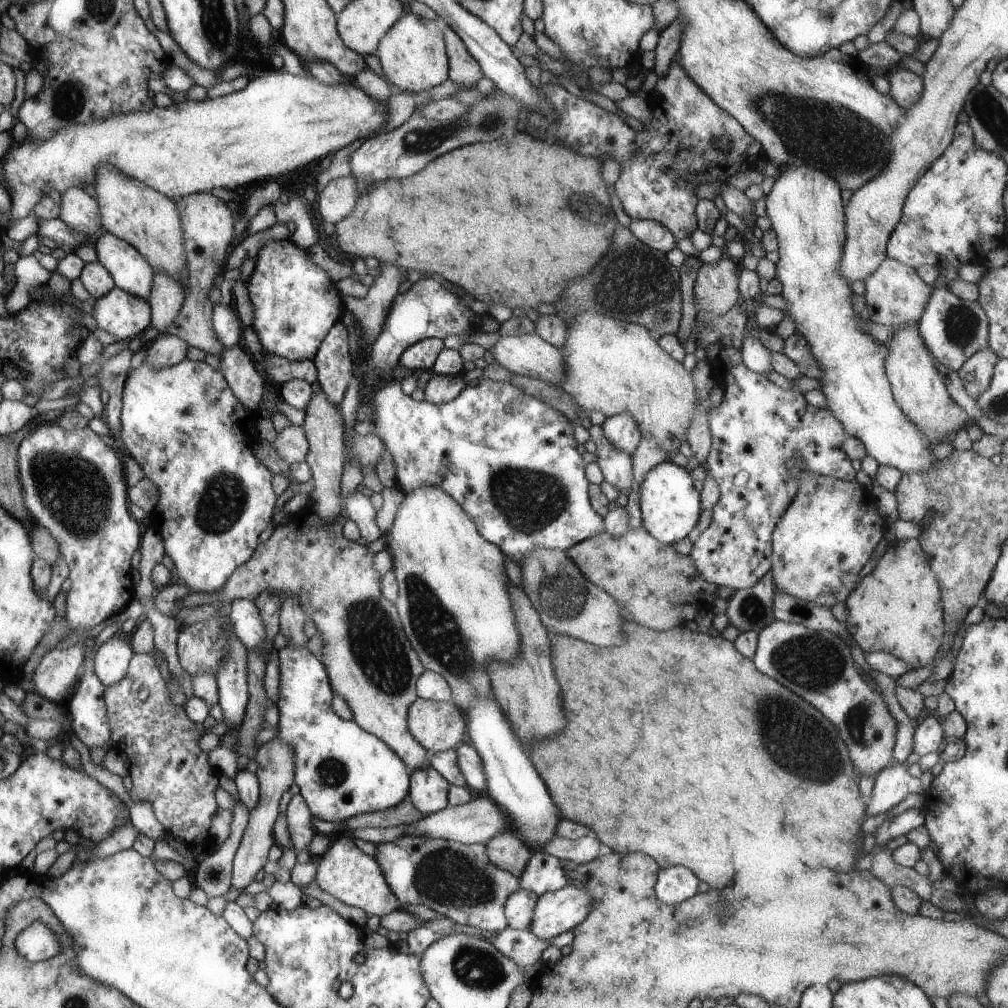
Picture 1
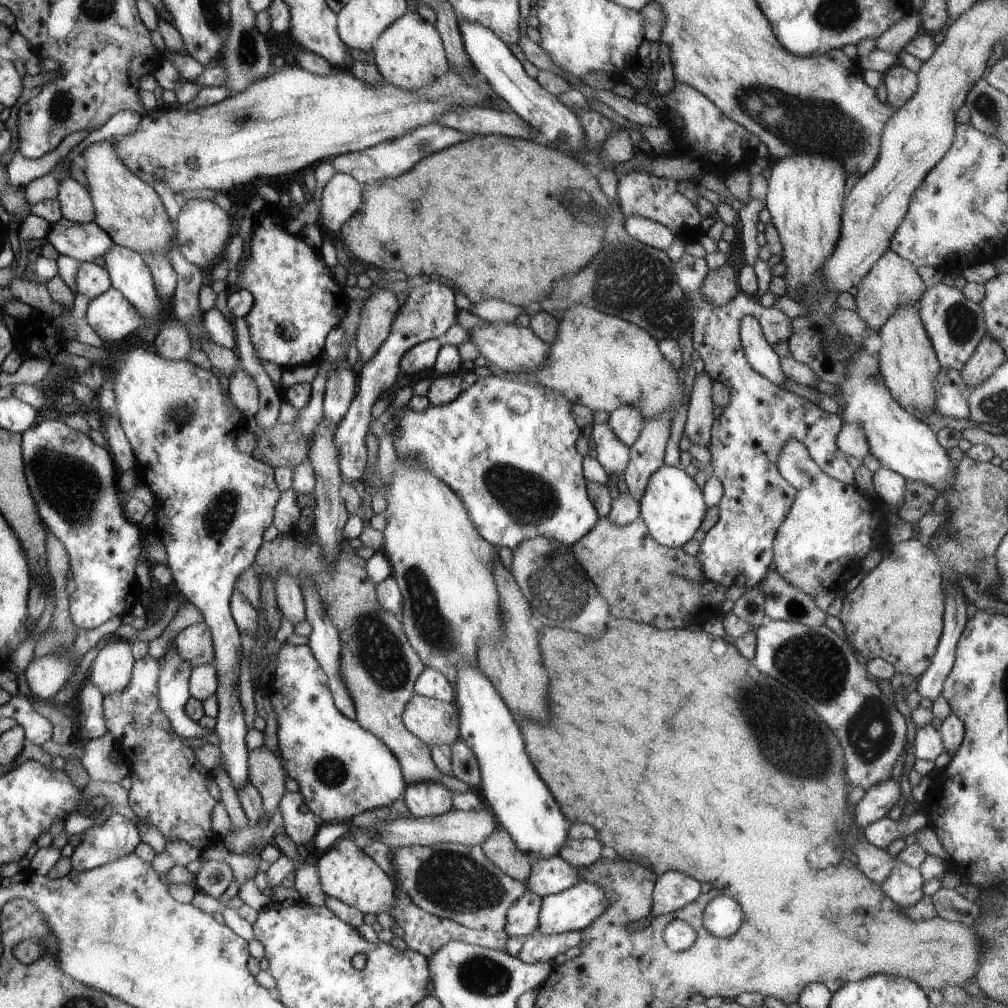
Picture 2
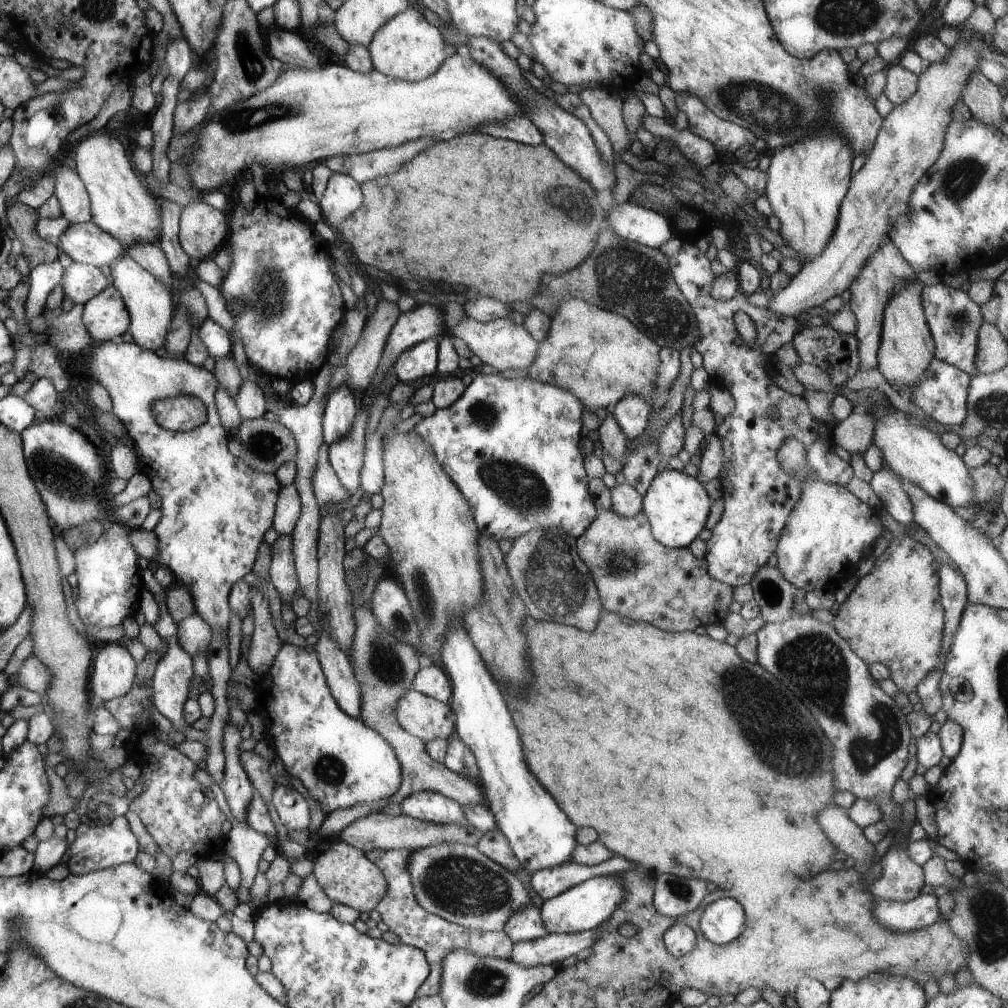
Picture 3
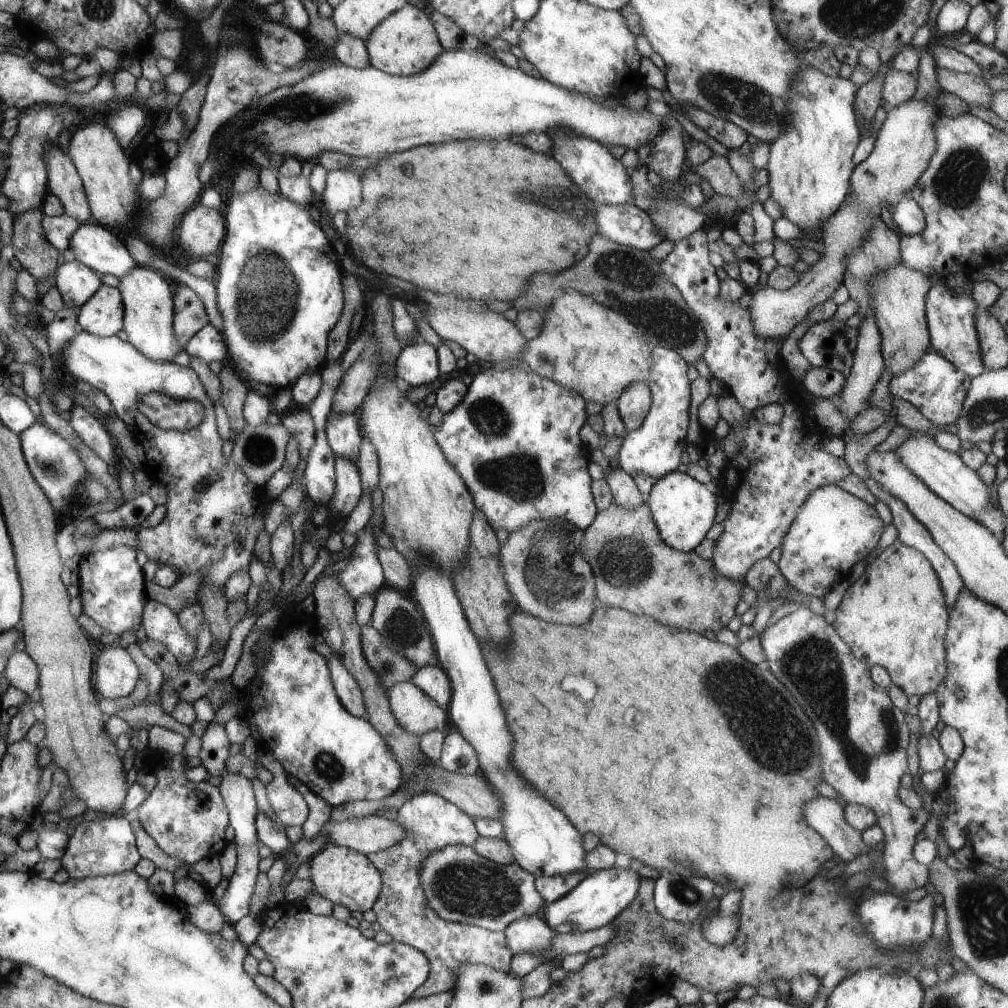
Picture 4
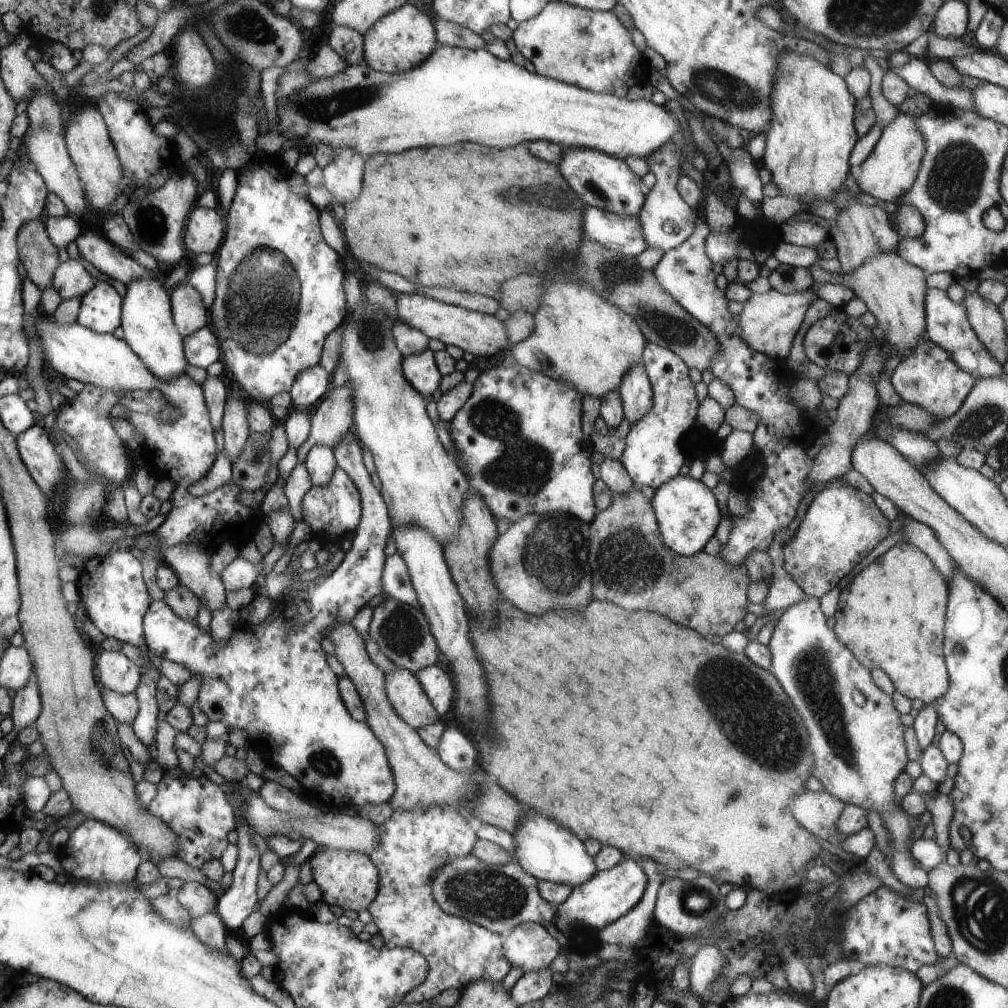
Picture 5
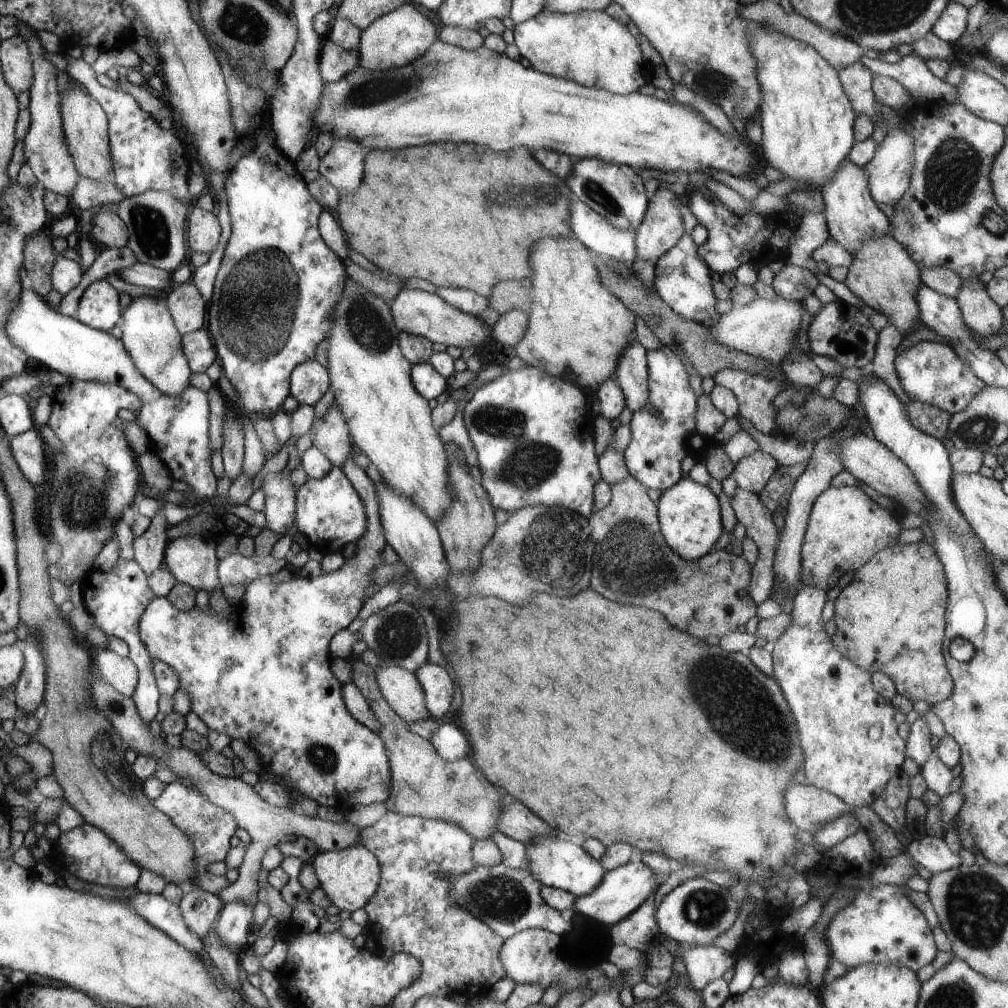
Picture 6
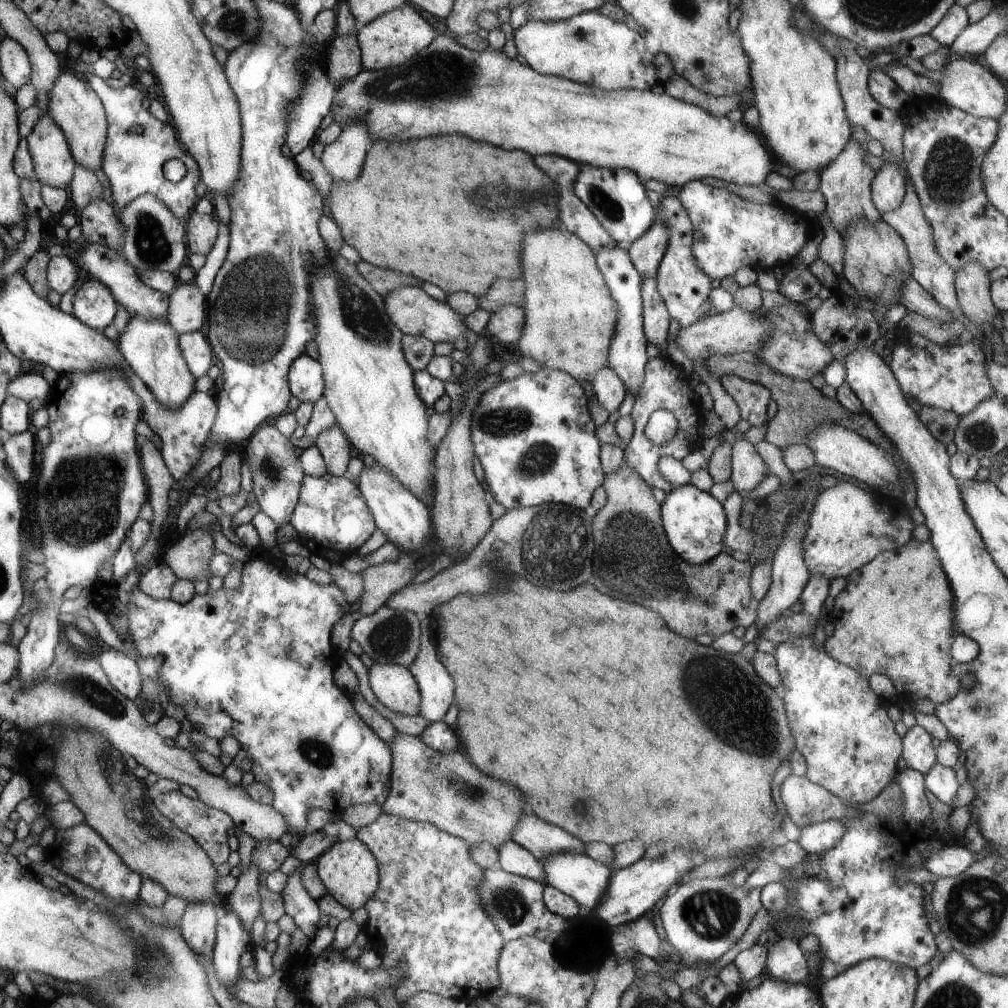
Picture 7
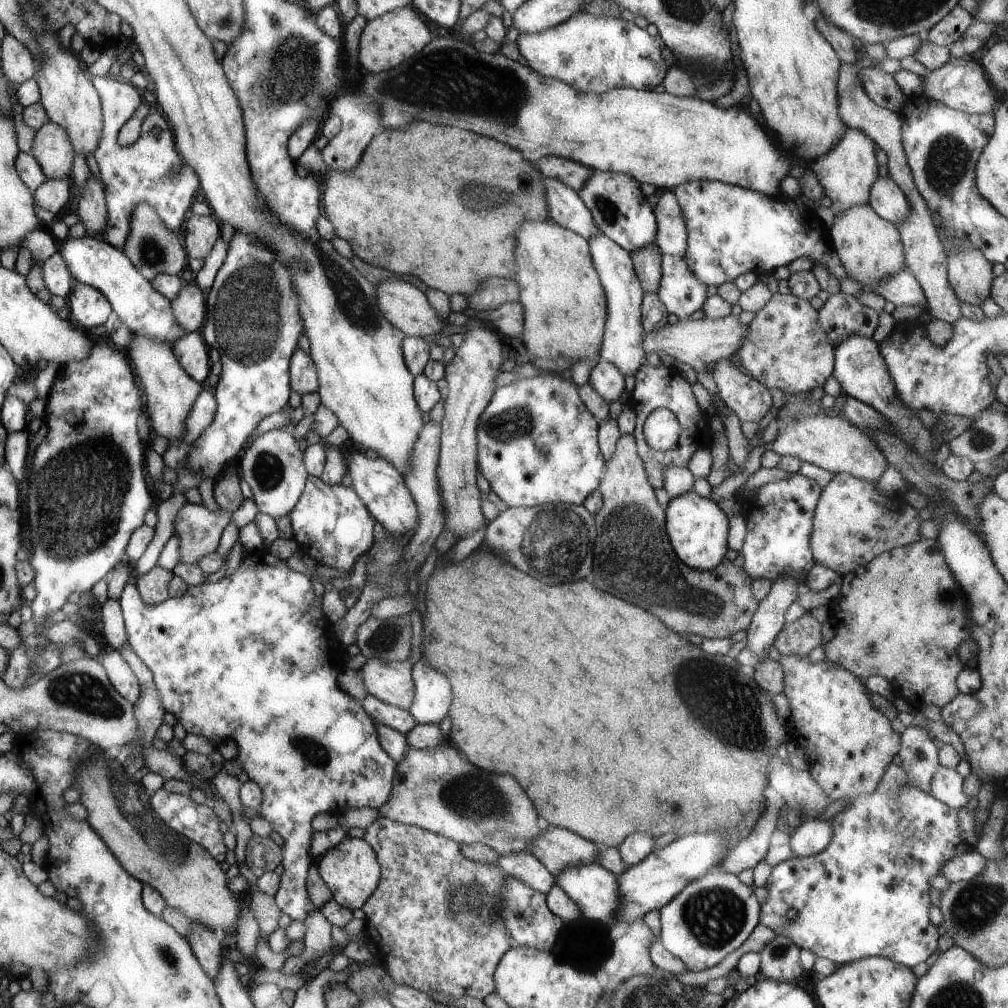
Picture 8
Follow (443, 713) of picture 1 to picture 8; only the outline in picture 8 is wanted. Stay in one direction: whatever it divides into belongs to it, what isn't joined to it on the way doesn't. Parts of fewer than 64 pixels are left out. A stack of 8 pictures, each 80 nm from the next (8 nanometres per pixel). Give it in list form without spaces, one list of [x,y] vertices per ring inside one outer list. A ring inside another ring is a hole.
[[[419,611],[411,612],[412,654],[407,661],[383,661],[368,659],[361,666],[362,678],[368,693],[386,704],[409,710],[415,698],[413,662],[422,657],[422,620]]]

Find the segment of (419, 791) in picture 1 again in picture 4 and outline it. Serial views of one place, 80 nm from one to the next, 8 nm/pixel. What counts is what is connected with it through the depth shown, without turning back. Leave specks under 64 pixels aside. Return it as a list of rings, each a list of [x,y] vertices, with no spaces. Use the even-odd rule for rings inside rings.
[[[434,793],[417,794],[397,811],[396,819],[407,830],[405,837],[397,845],[370,852],[366,857],[382,876],[383,890],[372,908],[382,930],[388,932],[394,941],[413,946],[425,953],[432,967],[429,978],[417,988],[411,998],[423,999],[451,991],[457,983],[457,970],[462,965],[478,963],[492,965],[502,972],[510,971],[514,954],[507,945],[504,931],[492,932],[482,927],[445,921],[430,908],[425,890],[421,887],[422,861],[444,847],[472,846],[480,836],[476,822],[458,805]]]

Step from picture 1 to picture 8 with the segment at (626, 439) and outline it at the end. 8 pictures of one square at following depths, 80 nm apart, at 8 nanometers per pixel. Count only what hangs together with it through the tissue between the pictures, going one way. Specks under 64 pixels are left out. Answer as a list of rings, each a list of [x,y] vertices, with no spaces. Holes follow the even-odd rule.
[[[598,230],[589,240],[589,251],[605,290],[608,318],[605,324],[603,343],[599,352],[602,361],[612,363],[625,377],[635,376],[646,362],[643,349],[642,324],[643,288],[633,269],[630,253]]]

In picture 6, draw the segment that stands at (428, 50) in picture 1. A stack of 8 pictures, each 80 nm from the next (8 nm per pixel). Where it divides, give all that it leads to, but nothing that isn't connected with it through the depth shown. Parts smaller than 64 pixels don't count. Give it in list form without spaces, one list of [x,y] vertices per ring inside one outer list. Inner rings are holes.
[[[412,2],[405,4],[376,19],[361,31],[361,41],[357,50],[360,64],[374,71],[390,71],[405,67],[416,58],[420,58],[434,44],[436,38],[439,36],[436,36],[434,24],[426,16],[422,16],[416,10],[416,6],[412,6]]]

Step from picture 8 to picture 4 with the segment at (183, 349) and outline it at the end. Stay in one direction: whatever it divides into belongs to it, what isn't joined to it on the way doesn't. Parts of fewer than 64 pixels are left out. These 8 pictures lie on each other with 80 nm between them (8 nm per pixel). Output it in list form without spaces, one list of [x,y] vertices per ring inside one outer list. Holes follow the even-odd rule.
[[[212,323],[205,324],[185,346],[190,357],[210,364],[213,360],[226,362],[228,360],[225,334],[221,333]]]

